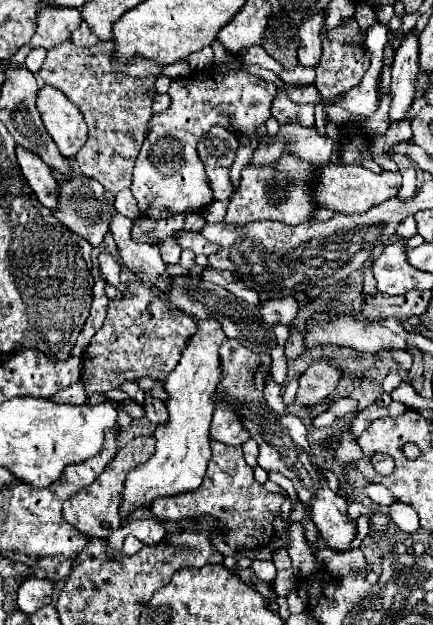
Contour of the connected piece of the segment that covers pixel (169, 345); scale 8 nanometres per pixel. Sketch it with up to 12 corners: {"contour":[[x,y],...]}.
{"contour":[[132,282],[108,302],[86,396],[164,380],[196,320]]}

